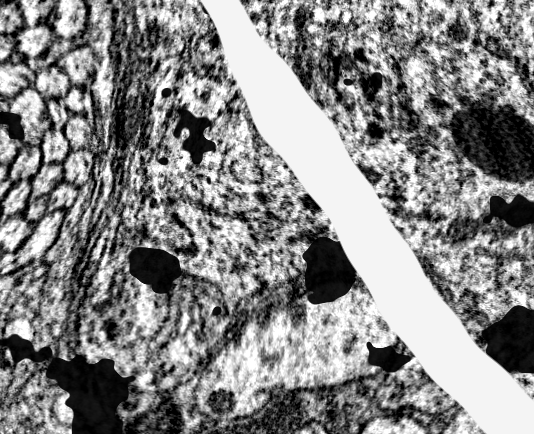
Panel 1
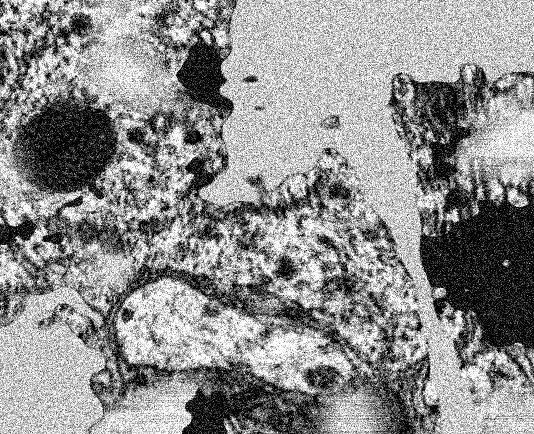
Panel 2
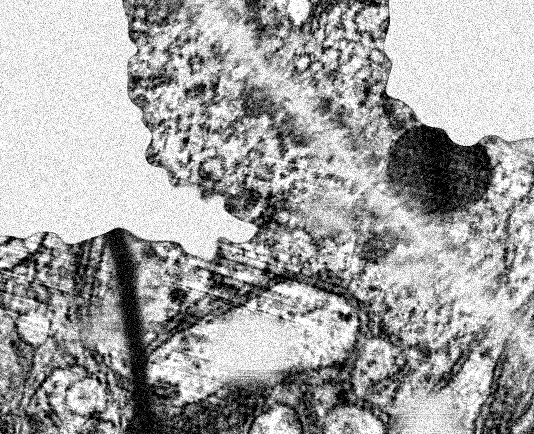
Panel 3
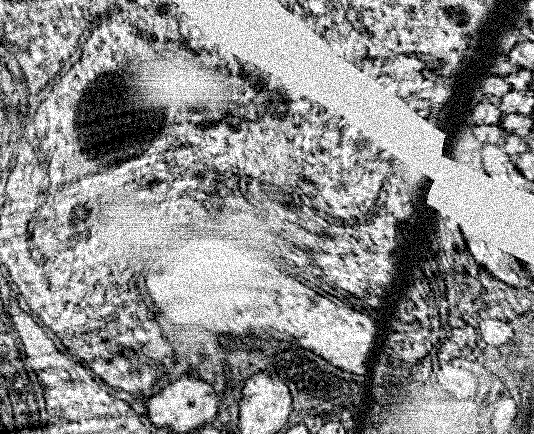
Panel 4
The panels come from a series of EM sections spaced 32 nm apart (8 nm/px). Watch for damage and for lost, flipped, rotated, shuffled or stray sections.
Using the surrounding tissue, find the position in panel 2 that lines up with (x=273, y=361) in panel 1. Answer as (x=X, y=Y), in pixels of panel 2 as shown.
(x=246, y=344)

